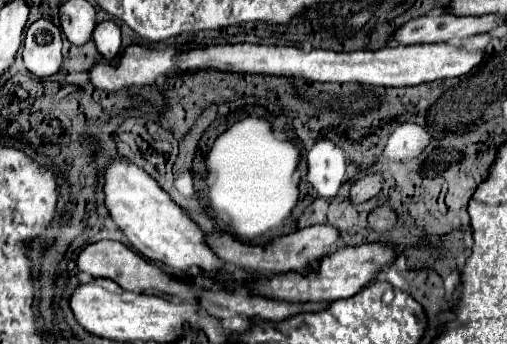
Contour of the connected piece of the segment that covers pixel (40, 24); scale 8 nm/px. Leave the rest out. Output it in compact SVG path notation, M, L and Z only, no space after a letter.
M48 19L34 21L26 31L22 57L28 71L36 77L50 77L58 73L62 65L60 29Z

